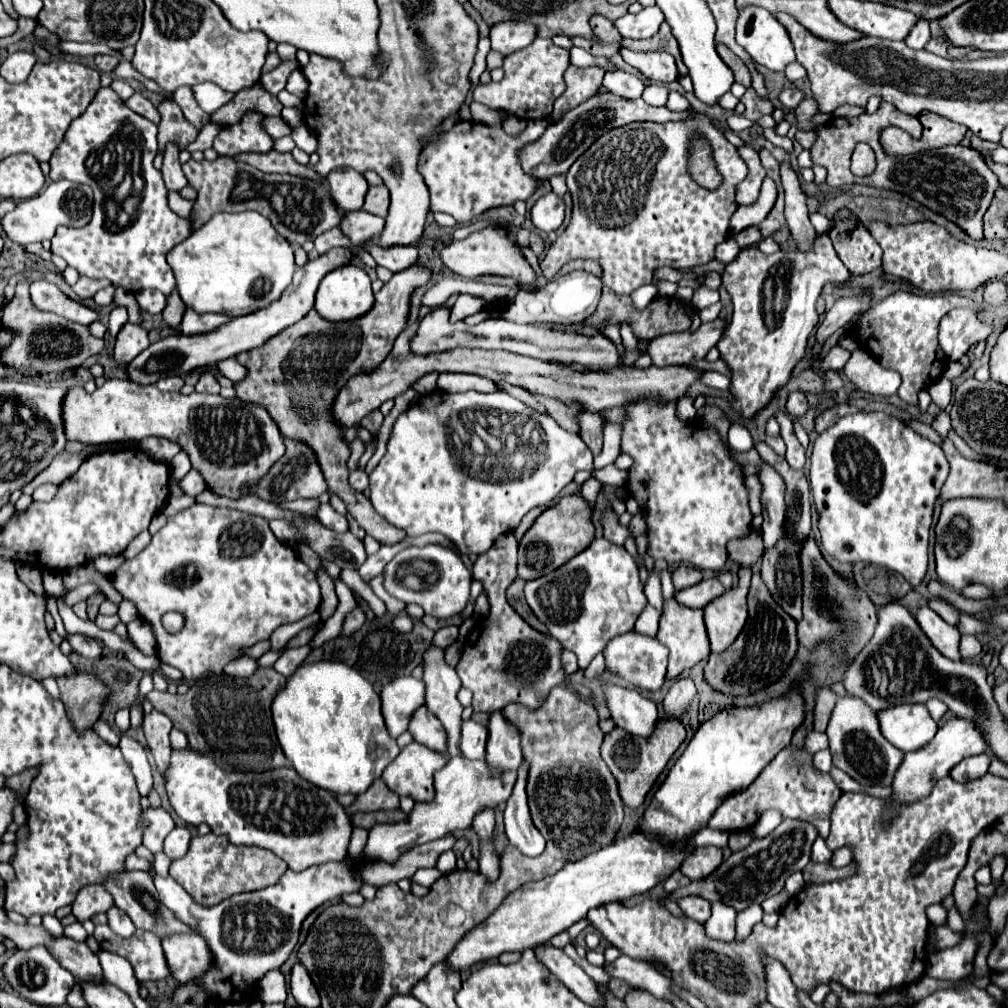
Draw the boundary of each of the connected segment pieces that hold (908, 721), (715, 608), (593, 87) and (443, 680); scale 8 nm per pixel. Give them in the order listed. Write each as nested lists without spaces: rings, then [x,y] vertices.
[[[897,704],[877,712],[881,734],[899,750],[913,752],[929,744],[937,732],[925,704]]]
[[[739,568],[739,584],[723,596],[711,600],[705,612],[705,626],[711,640],[711,652],[723,652],[743,630],[747,622],[747,592],[751,584],[751,568]]]
[[[569,66],[567,72],[565,72],[567,90],[555,100],[555,106],[563,106],[563,110],[555,108],[553,114],[551,114],[551,118],[555,122],[561,120],[561,116],[565,112],[569,112],[577,104],[581,104],[583,100],[587,100],[589,96],[593,96],[601,88],[603,74],[605,74],[605,70],[601,66],[587,66],[587,68]]]
[[[429,648],[425,652],[425,684],[427,684],[427,702],[425,706],[443,722],[449,738],[449,754],[459,756],[459,732],[461,732],[461,712],[463,706],[457,702],[457,692],[461,688],[461,680],[445,660],[443,650]]]

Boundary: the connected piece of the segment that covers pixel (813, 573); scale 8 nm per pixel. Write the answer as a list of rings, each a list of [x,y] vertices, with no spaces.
[[[813,538],[803,544],[801,552],[801,566],[803,566],[803,620],[797,624],[797,638],[803,646],[813,648],[817,640],[829,638],[835,646],[845,640],[851,640],[849,656],[857,656],[861,648],[871,640],[877,612],[873,602],[869,600],[867,592],[863,592],[857,584],[839,578],[827,560],[821,556]]]

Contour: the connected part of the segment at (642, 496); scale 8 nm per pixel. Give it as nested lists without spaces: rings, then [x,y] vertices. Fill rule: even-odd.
[[[645,400],[627,406],[621,452],[633,456],[635,460],[627,488],[647,516],[649,554],[655,560],[665,558],[669,564],[685,562],[699,570],[723,570],[727,560],[725,544],[733,538],[745,536],[753,516],[747,504],[747,488],[743,482],[741,466],[729,456],[727,448],[719,440],[719,434],[713,428],[679,422],[675,416],[675,402],[667,402],[663,406],[661,402]]]

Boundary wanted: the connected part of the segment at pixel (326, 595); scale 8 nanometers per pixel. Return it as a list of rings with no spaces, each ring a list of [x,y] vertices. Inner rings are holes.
[[[320,568],[316,571],[316,578],[320,588],[322,606],[319,607],[319,613],[321,619],[327,620],[333,615],[338,605],[338,598],[335,592],[335,586],[333,580],[328,576],[326,571],[321,570]]]

